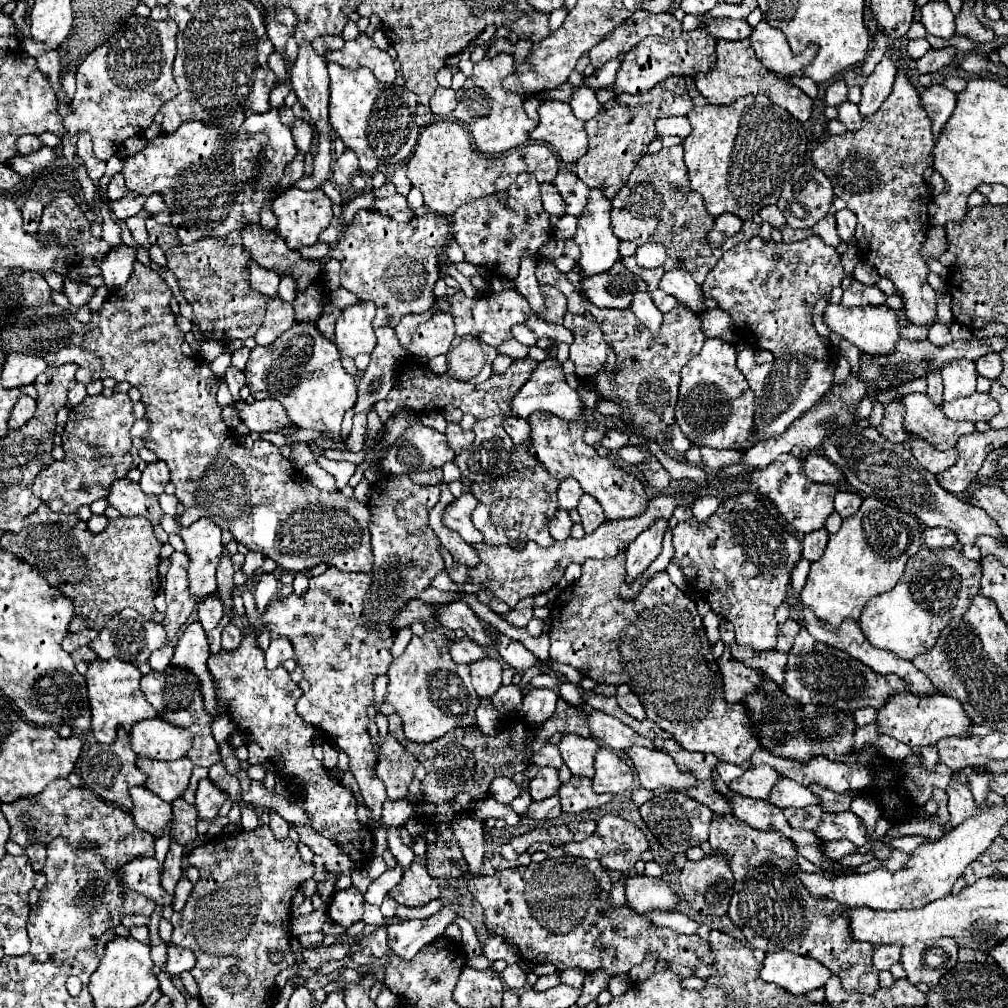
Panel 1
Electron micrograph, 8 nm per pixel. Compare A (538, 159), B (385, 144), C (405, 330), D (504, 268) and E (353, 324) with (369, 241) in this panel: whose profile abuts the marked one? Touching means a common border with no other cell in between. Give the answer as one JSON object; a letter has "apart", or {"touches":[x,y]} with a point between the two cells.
{"A":{"touches":[438,214]},"B":"apart","C":{"touches":[413,313]},"D":{"touches":[450,227]},"E":{"touches":[375,310]}}

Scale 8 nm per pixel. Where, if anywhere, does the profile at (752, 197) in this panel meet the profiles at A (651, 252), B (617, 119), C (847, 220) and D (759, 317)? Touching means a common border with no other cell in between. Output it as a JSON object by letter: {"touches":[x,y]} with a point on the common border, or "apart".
{"A":"apart","B":{"touches":[689,95]},"C":"apart","D":"apart"}

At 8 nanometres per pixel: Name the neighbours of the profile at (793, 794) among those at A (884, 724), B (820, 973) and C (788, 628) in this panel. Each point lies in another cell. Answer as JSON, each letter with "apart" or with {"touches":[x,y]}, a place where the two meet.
{"A":"apart","B":"apart","C":"apart"}

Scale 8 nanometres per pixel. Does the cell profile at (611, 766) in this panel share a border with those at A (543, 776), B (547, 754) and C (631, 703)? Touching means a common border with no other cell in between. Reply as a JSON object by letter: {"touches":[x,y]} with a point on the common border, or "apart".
{"A":"apart","B":"apart","C":"apart"}

